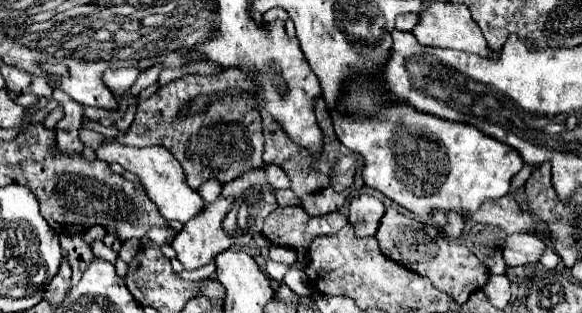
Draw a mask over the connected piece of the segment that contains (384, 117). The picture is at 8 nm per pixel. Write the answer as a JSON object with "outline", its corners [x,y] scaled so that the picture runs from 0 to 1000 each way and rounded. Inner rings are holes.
{"outline":[[[670,335],[649,380],[615,380],[591,374],[570,355],[570,387],[581,444],[608,489],[619,489],[625,508],[622,572],[632,597],[649,604],[667,636],[701,668],[711,687],[739,700],[746,674],[784,674],[794,693],[821,674],[832,642],[859,636],[876,604],[876,572],[897,540],[893,495],[852,444],[835,438],[828,419],[801,393],[770,393],[742,367],[729,367],[698,335]]]}

